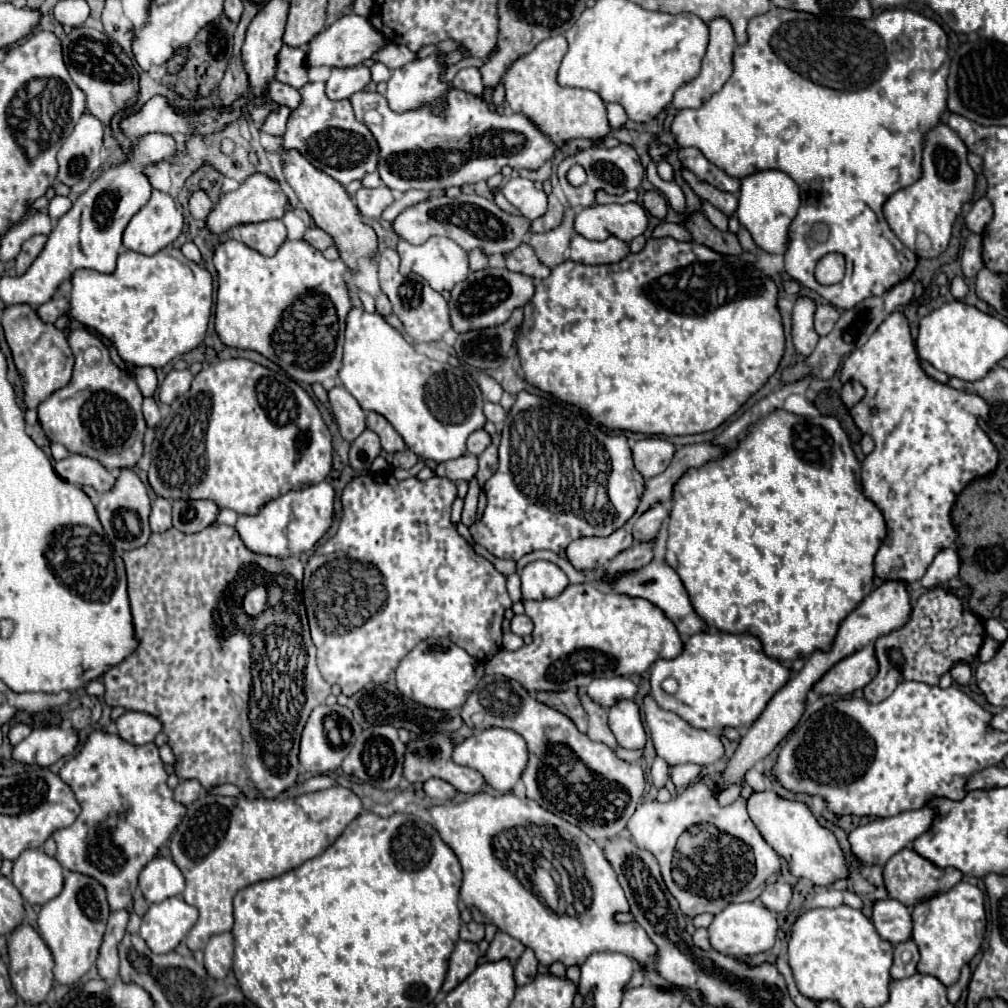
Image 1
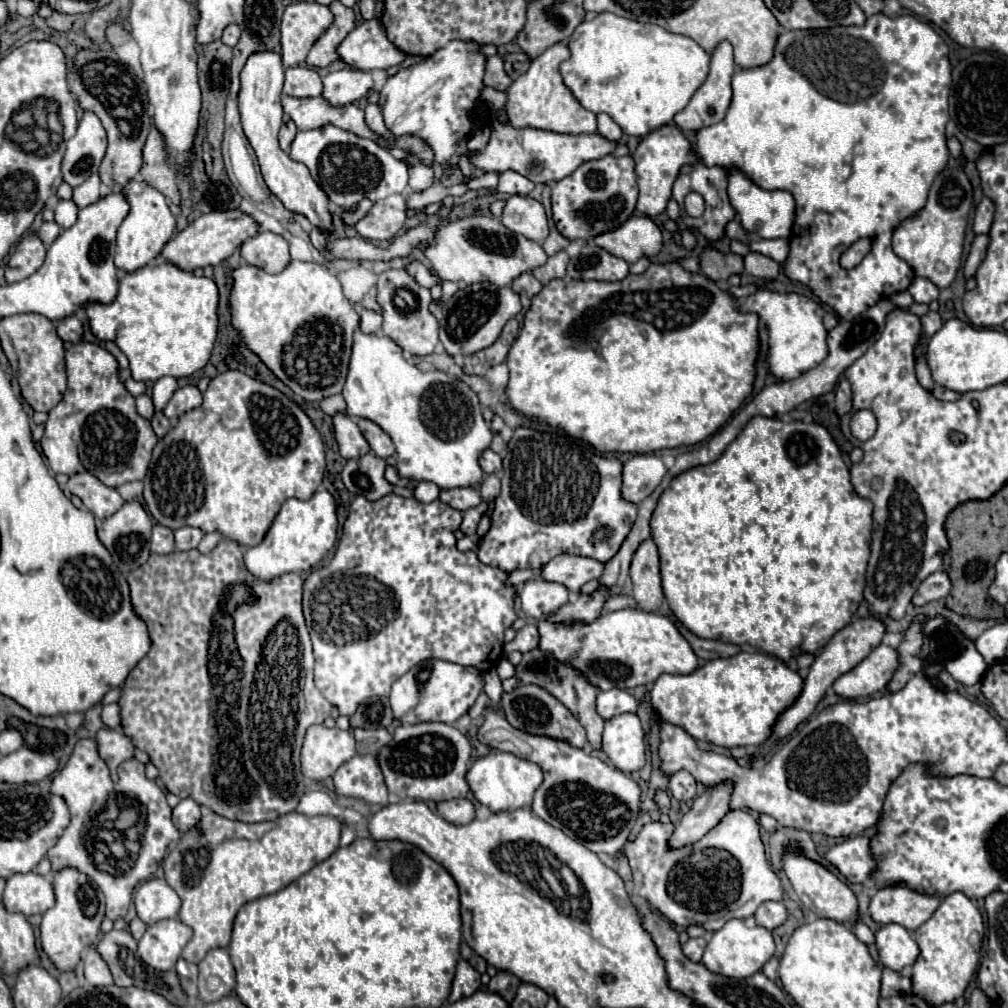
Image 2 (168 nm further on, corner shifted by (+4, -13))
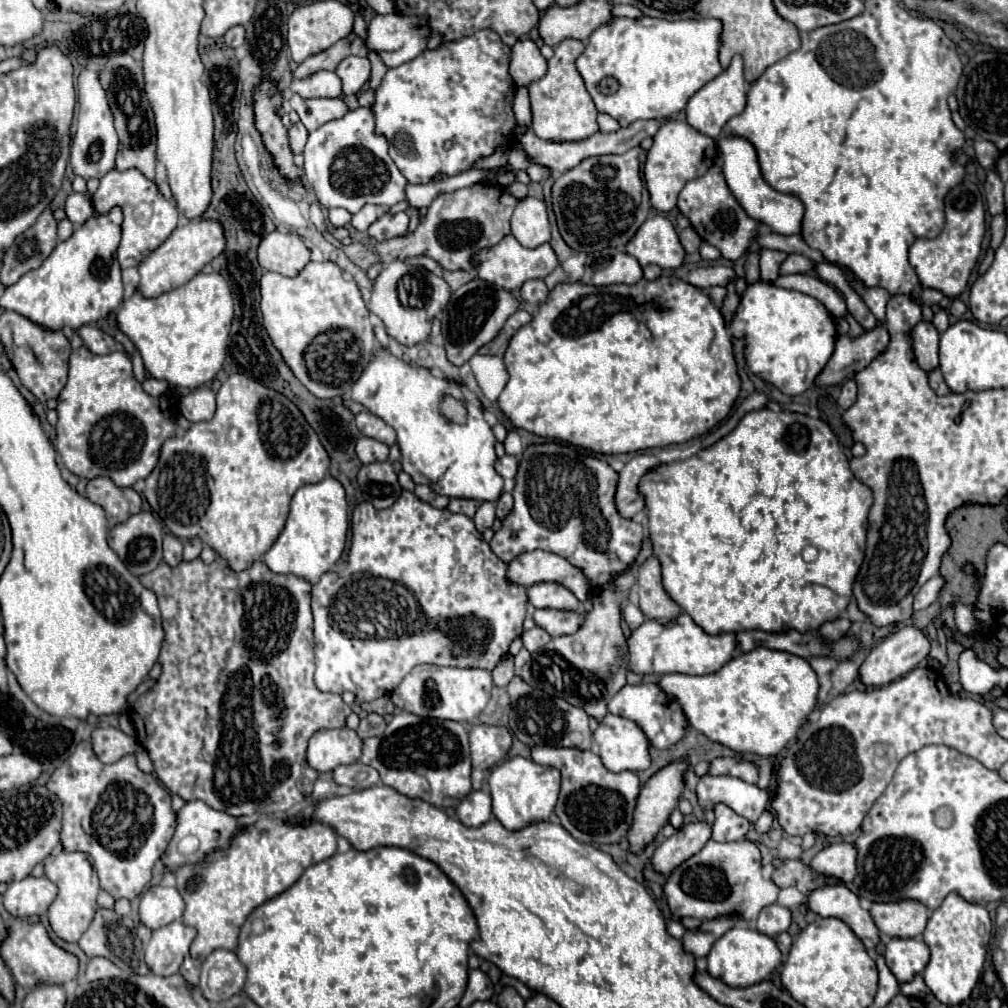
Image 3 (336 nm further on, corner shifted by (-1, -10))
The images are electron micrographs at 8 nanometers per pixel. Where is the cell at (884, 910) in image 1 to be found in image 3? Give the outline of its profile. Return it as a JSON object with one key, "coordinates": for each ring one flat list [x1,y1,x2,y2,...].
{"coordinates":[[891,939,885,949,885,963,899,983,911,981,925,969,929,947,923,939]]}

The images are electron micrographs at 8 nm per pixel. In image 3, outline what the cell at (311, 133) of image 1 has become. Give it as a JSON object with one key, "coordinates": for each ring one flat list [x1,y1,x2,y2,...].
{"coordinates":[[359,107,309,133,305,145,305,175,319,199,327,209,343,207,355,215,363,205,373,203,381,207,391,207,405,199,403,189,407,187,405,177,395,167,387,153,389,143,385,137,373,133,375,117,371,109]]}

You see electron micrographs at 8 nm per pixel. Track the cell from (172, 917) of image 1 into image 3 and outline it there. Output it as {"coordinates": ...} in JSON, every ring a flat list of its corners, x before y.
{"coordinates":[[173,921,153,931,151,941,145,947,145,963,159,977,175,975,189,953,189,945,195,939,195,929,183,921]]}

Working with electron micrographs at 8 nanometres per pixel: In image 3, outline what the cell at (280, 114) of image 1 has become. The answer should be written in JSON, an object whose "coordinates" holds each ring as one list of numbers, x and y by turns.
{"coordinates":[[295,123,293,129,289,131,289,143,291,143,291,151,293,153,301,153,305,143,307,143,307,129,303,123]]}

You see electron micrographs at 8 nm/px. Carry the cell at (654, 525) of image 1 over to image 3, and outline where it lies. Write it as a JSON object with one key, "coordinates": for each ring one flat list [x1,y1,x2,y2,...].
{"coordinates":[[649,557,639,571,639,607,645,617,667,623,681,615,681,607,667,595,661,583,661,565,657,557]]}

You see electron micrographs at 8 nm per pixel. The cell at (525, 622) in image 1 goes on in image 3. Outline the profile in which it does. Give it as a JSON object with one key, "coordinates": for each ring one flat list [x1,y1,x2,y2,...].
{"coordinates":[[533,627,533,629,529,629,529,631,525,631,523,635,521,635,521,641,523,641,523,647,527,649,527,651,537,651,537,649,541,649,543,645,547,645,549,643,549,633,547,631,543,631,541,627]]}

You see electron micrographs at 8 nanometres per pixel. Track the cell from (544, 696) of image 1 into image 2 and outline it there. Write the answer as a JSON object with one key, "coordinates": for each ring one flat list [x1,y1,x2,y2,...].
{"coordinates":[[520,684,516,690,512,692,504,692,502,694,502,706,506,712,506,718,512,726,526,730,530,734,538,734,538,736,550,736,550,738,558,738,564,740,576,748,586,748,586,732,580,726,580,722,570,714,570,710,556,700,550,692,546,692,540,686,526,686]]}

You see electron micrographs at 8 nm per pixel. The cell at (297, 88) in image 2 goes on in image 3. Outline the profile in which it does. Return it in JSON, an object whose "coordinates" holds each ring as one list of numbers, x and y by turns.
{"coordinates":[[319,71,307,79,301,81,293,81,291,91,299,93,305,99,335,99,343,95,341,89,341,81,337,77,335,71]]}

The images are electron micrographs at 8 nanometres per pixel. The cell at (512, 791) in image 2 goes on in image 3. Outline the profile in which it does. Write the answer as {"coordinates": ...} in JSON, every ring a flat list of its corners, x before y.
{"coordinates":[[525,757,507,759,489,773,493,815,511,831,523,829,531,821,547,821,549,815,555,811,559,785,561,785,561,773,557,769,537,765,533,759]]}

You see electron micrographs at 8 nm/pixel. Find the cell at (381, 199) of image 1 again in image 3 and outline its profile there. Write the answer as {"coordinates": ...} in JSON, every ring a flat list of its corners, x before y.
{"coordinates":[[383,213,371,227,369,227,369,235,377,241,387,241,391,237,403,237,407,233,407,225,409,225,409,215,403,213]]}

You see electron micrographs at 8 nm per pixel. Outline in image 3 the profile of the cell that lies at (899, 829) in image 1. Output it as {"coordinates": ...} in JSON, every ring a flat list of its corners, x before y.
{"coordinates":[[837,843,821,849,817,857,811,859,809,867,823,877,835,877,843,883,849,883,855,877,855,863,857,849,851,843]]}

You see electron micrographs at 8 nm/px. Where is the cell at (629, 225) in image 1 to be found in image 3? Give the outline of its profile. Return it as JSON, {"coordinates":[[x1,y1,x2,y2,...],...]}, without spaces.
{"coordinates":[[649,217,629,241,627,253,633,255,641,267,659,265,661,269,677,269,683,265,685,249,673,223,667,217]]}

